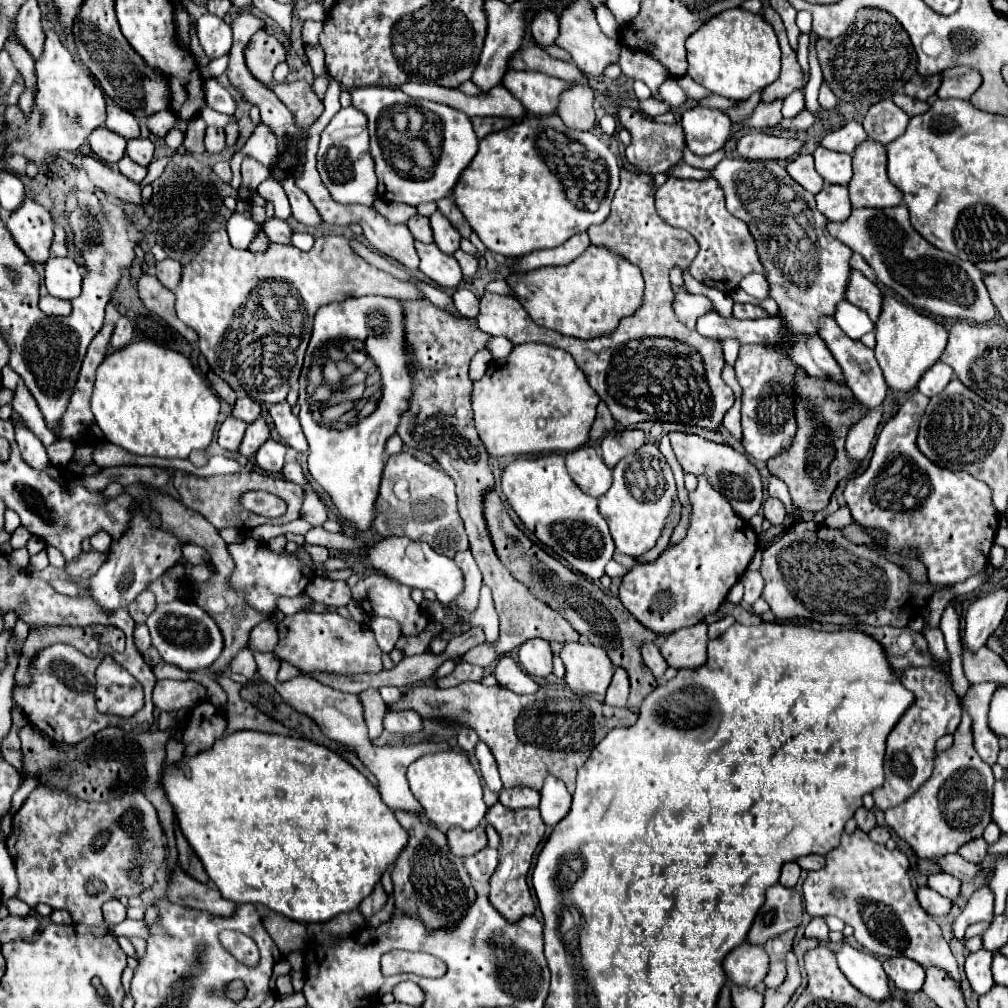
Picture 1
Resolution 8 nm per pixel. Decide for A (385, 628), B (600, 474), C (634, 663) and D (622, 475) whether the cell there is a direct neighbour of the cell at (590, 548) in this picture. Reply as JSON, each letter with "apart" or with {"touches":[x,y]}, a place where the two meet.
{"A":"apart","B":{"touches":[574,481]},"C":{"touches":[583,574]},"D":{"touches":[607,525]}}

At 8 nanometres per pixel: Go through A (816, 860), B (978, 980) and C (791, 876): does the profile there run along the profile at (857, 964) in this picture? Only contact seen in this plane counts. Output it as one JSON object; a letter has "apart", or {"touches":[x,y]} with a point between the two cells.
{"A":"apart","B":"apart","C":"apart"}

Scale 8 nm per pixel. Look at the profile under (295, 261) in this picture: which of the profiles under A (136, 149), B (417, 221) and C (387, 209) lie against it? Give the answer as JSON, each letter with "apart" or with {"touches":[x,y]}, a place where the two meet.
{"A":"apart","B":"apart","C":"apart"}

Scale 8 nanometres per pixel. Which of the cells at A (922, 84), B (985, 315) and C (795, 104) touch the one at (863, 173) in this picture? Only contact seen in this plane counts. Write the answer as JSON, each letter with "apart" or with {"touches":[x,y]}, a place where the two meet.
{"A":"apart","B":{"touches":[876,207]},"C":"apart"}

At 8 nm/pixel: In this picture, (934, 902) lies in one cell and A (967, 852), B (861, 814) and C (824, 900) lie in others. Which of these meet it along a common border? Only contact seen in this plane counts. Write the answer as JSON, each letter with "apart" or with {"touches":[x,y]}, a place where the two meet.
{"A":"apart","B":"apart","C":{"touches":[921,906]}}

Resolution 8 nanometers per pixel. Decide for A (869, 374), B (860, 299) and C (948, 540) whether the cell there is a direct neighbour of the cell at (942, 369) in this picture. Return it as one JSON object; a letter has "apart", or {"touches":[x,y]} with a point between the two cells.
{"A":"apart","B":"apart","C":{"touches":[922,393]}}

